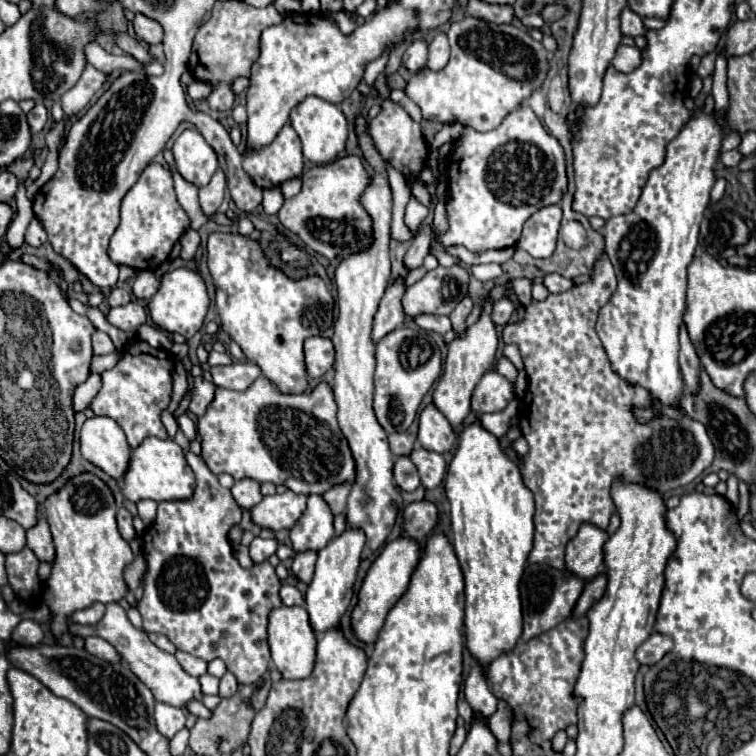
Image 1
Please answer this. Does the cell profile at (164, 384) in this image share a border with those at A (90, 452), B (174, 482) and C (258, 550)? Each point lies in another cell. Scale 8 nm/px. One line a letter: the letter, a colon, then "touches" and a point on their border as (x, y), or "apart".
A: touches (118, 425)
B: touches (149, 437)
C: apart

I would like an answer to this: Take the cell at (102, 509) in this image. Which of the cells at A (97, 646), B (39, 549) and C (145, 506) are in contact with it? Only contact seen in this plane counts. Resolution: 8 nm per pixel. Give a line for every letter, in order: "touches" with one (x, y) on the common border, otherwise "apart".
A: apart
B: touches (51, 535)
C: apart

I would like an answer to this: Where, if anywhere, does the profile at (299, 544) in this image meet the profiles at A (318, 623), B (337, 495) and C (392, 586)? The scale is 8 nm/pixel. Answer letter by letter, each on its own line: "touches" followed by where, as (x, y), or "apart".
A: touches (326, 544)
B: touches (327, 505)
C: apart

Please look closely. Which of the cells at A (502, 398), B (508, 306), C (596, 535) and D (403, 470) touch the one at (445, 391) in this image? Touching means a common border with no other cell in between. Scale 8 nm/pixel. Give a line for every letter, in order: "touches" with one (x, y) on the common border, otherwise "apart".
A: touches (474, 388)
B: touches (491, 313)
C: apart
D: apart

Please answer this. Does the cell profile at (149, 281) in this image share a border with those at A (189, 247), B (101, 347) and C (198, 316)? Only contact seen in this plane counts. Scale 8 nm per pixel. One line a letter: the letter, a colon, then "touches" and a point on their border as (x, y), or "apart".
A: apart
B: apart
C: touches (157, 289)

